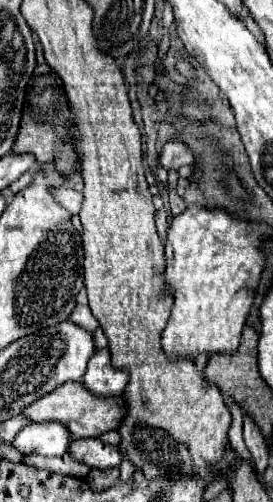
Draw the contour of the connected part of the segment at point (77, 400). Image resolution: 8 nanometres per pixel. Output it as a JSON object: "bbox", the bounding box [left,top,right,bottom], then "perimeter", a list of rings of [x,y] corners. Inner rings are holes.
{"bbox":[22,382,124,440],"perimeter":[[[66,382],[66,386],[60,386],[58,390],[54,390],[54,394],[46,394],[46,398],[40,398],[38,402],[32,402],[30,406],[26,406],[26,410],[22,410],[22,414],[26,414],[30,424],[62,422],[62,426],[66,426],[66,430],[70,432],[72,440],[98,438],[100,434],[118,428],[118,424],[124,416],[122,404],[124,404],[122,398],[94,398],[82,386],[82,382]]]}

